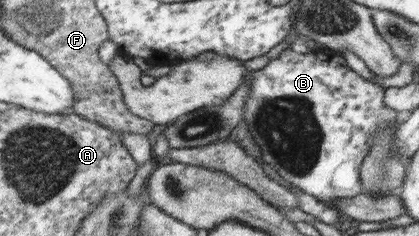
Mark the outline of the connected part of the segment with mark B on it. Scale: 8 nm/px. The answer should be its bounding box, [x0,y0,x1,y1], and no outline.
[242,46,401,210]

